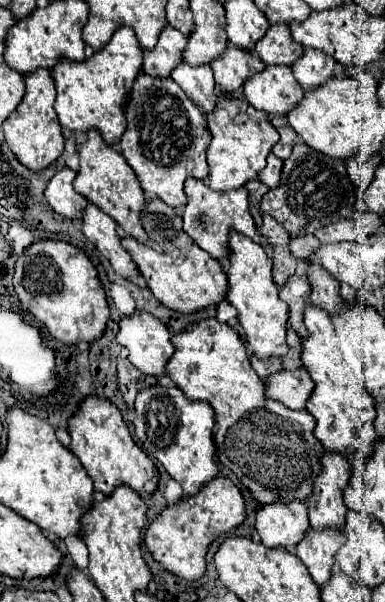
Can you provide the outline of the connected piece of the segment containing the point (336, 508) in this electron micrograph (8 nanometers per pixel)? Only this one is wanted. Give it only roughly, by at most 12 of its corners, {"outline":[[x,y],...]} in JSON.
{"outline":[[343,455],[321,459],[323,475],[307,501],[311,529],[343,529]]}

